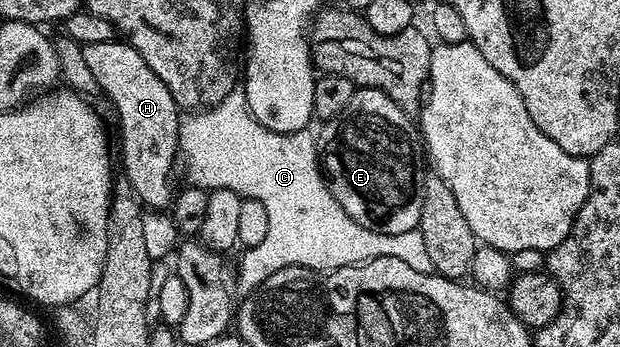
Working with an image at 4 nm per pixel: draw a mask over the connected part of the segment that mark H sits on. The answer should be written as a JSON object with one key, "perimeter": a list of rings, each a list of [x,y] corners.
{"perimeter":[[[116,38],[113,42],[93,42],[83,45],[85,62],[93,78],[97,78],[100,93],[111,99],[119,115],[119,136],[123,139],[123,168],[131,190],[148,209],[163,210],[173,199],[171,171],[177,168],[179,151],[179,121],[181,109],[173,94],[145,66],[145,58],[133,45]]]}

